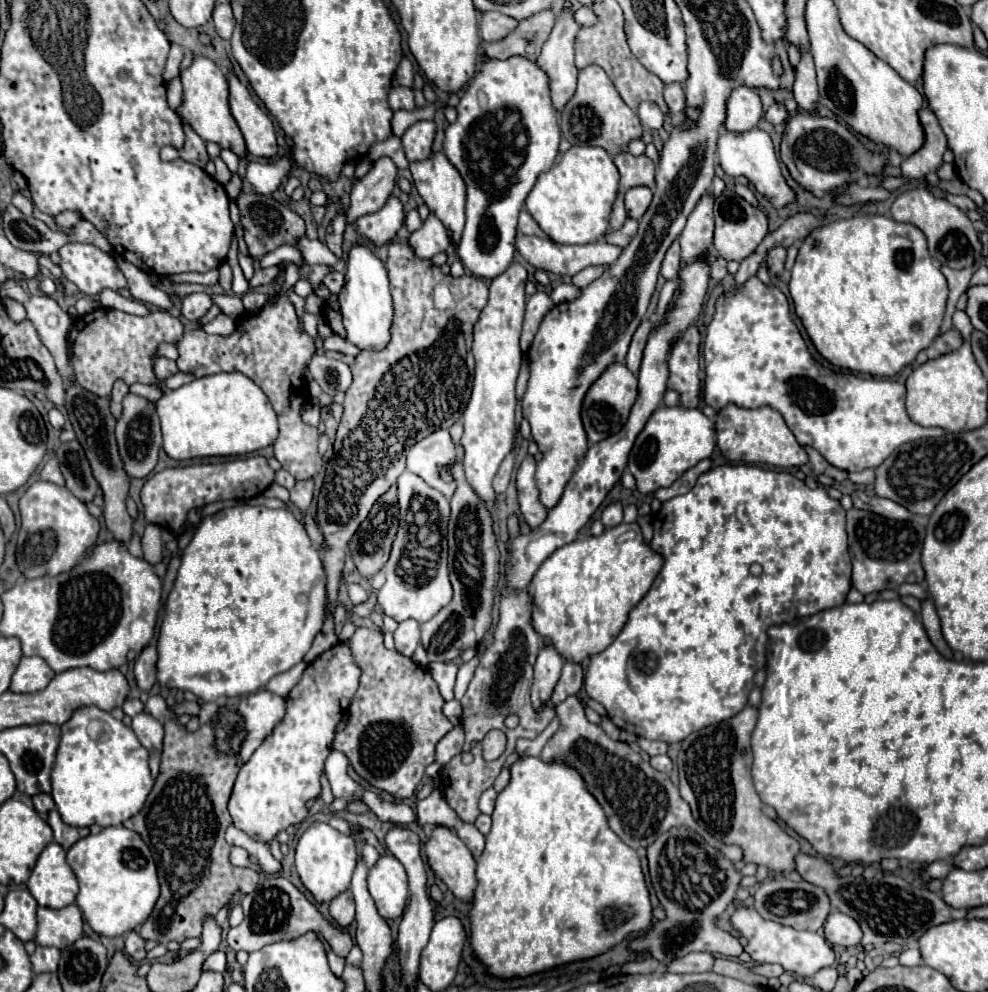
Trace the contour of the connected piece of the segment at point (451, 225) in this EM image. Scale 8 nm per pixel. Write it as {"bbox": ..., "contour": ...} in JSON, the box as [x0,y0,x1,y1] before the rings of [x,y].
{"bbox":[409,154,465,244],"contour":[[[435,154],[435,156],[431,156],[423,162],[411,162],[409,170],[413,174],[413,182],[419,190],[419,196],[429,206],[431,214],[437,220],[441,220],[445,230],[453,234],[451,236],[453,244],[457,244],[457,240],[461,240],[461,232],[463,232],[463,226],[465,226],[465,182],[463,182],[461,174],[445,158],[445,154]]]}

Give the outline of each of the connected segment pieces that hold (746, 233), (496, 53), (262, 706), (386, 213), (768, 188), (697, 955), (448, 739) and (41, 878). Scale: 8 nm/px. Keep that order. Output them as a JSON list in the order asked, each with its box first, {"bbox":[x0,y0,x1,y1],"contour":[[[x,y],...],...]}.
[{"bbox":[713,194,769,262],"contour":[[[721,194],[715,198],[715,242],[713,244],[721,258],[741,262],[743,258],[747,258],[755,252],[755,248],[767,236],[767,232],[769,232],[767,216],[759,208],[745,202],[741,196],[737,196],[737,194],[723,196]]]},{"bbox":[479,10,555,60],"contour":[[[551,10],[537,12],[519,22],[519,26],[501,42],[487,42],[479,48],[479,54],[487,54],[491,58],[509,58],[509,56],[527,56],[535,60],[541,54],[541,46],[551,34],[555,24],[555,14]]]},{"bbox":[239,690,285,762],"contour":[[[261,690],[249,694],[239,704],[239,714],[247,724],[247,740],[241,748],[241,762],[249,760],[249,756],[261,746],[261,740],[273,732],[277,724],[281,724],[281,716],[285,716],[285,700],[273,692]]]},{"bbox":[357,196,405,246],"contour":[[[391,196],[387,200],[387,206],[383,206],[379,212],[361,216],[357,220],[357,234],[373,242],[375,246],[385,246],[395,238],[397,230],[403,226],[403,218],[405,214],[401,202]]]},{"bbox":[717,128,795,208],"contour":[[[753,128],[749,132],[737,134],[737,132],[727,132],[723,130],[717,142],[717,154],[719,154],[719,164],[721,168],[737,178],[737,176],[745,176],[755,188],[757,192],[761,192],[763,196],[769,198],[769,202],[775,208],[783,208],[785,204],[795,202],[795,190],[785,182],[781,168],[779,168],[779,160],[775,156],[775,148],[773,148],[773,140],[767,132]]]},{"bbox":[665,952,713,974],"contour":[[[691,952],[689,956],[683,956],[681,960],[673,960],[673,964],[665,966],[665,970],[683,974],[683,972],[709,972],[713,966],[713,956],[709,952]]]},{"bbox":[435,726,463,766],"contour":[[[455,726],[453,730],[449,730],[449,732],[437,742],[435,762],[437,762],[439,766],[447,764],[457,752],[461,752],[461,746],[463,746],[463,728],[461,728],[461,726]]]},{"bbox":[27,842,77,908],"contour":[[[51,842],[39,856],[27,888],[39,906],[63,908],[75,902],[77,878],[65,860],[65,850],[61,844]]]}]

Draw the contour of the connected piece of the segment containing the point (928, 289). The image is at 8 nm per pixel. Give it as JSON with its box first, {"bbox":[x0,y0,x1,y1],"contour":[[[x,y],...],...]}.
{"bbox":[789,216,947,378],"contour":[[[853,216],[813,230],[801,244],[789,292],[817,352],[833,366],[891,378],[939,334],[947,280],[931,264],[925,234],[887,216]]]}

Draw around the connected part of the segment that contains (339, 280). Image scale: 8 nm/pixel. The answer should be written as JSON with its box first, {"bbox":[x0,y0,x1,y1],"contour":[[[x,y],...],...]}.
{"bbox":[323,272,345,294],"contour":[[[329,272],[329,274],[323,278],[323,286],[327,286],[333,294],[339,294],[339,292],[341,292],[341,284],[345,284],[343,272]]]}

